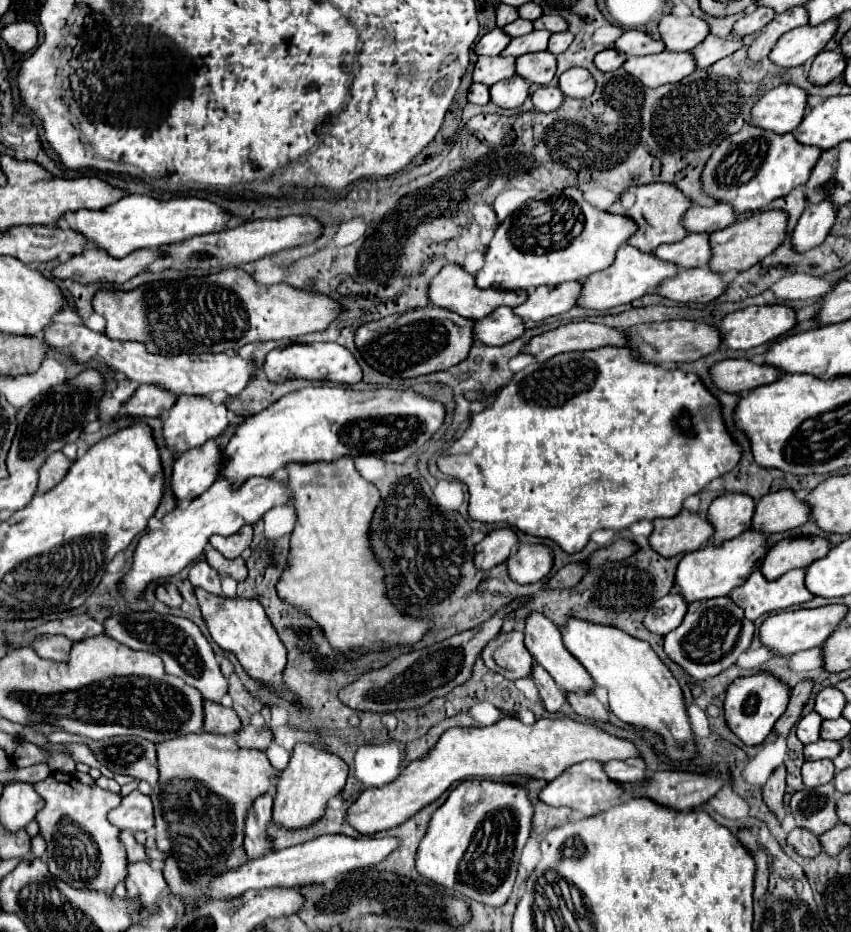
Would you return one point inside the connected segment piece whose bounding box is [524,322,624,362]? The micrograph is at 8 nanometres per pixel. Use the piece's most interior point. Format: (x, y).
(579, 335)

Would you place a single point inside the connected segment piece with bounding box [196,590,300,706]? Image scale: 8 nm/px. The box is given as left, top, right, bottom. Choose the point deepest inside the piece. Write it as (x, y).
(239, 626)

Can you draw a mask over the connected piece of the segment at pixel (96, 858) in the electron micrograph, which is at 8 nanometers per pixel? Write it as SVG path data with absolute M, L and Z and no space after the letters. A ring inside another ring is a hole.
M52 772L46 780L36 783L34 790L44 800L44 808L36 814L36 822L40 826L40 836L46 840L50 874L72 888L98 890L110 896L114 886L124 882L128 874L124 848L118 840L120 830L116 830L116 826L112 826L106 818L108 810L116 808L122 796L106 792L98 786L90 788L80 784L72 774L62 772ZM66 818L80 828L66 828Z

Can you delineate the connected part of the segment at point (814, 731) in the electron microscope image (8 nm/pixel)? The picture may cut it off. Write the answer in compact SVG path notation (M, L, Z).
M810 712L806 714L798 726L796 726L796 736L802 744L810 744L810 742L816 742L820 738L820 724L822 724L822 718L820 714L816 712Z

